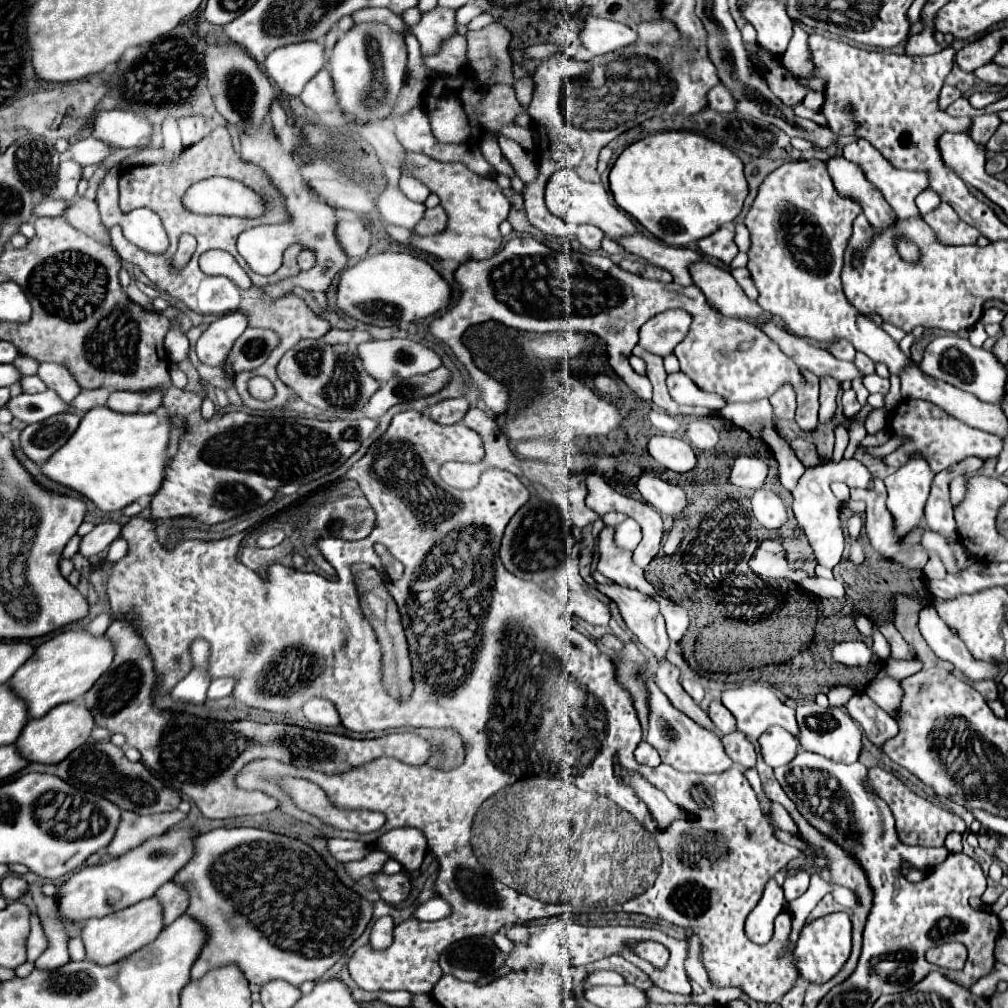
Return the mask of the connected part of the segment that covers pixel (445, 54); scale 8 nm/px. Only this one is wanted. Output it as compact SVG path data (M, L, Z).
M453 33L441 43L437 53L423 55L423 65L441 75L459 73L465 65L465 37Z

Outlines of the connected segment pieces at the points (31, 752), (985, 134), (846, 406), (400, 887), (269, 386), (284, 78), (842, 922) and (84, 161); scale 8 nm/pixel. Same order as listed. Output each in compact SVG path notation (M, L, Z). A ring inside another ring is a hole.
M77 701L61 703L61 705L53 707L45 717L29 721L23 727L21 735L17 737L15 747L17 747L17 753L21 753L21 757L27 759L29 763L55 765L61 759L65 759L73 749L81 747L89 739L91 729L93 729L93 717L91 717L89 709L85 709L85 705L81 705Z
M985 113L985 115L979 115L979 117L973 117L973 125L971 125L971 131L969 135L977 141L977 143L987 143L989 137L997 131L997 127L1001 125L1001 119L997 113Z
M849 389L849 391L845 391L845 393L843 393L841 403L843 403L843 413L845 413L845 417L847 417L847 419L855 417L855 415L859 413L859 409L861 409L861 405L859 405L859 403L857 403L857 399L855 399L855 391L853 391L853 389Z
M401 871L397 875L387 875L387 873L375 873L373 875L373 885L375 889L379 891L381 899L395 905L395 903L401 903L403 899L407 899L409 895L409 879L407 875Z
M251 377L251 379L249 379L249 393L251 393L253 397L257 397L259 401L261 401L261 399L263 399L263 401L269 401L269 399L275 397L275 387L273 387L273 383L271 383L269 379L265 379L265 377Z
M323 41L289 43L271 51L263 65L277 87L295 97L327 65L327 51Z
M831 913L831 915L825 915L821 919L807 923L799 935L801 943L797 943L795 957L793 957L793 965L799 973L799 977L807 979L815 985L823 985L829 979L833 979L851 955L851 929L853 927L851 927L851 919L847 913ZM801 947L809 947L809 957L807 957L805 949L801 949Z
M85 137L69 143L69 149L65 151L65 157L79 163L81 167L85 165L95 165L103 161L109 155L109 147L103 141L97 141L95 137Z

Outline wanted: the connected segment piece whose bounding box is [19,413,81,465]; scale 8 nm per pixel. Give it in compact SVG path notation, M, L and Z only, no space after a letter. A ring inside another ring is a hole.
M59 413L45 421L27 425L19 435L21 451L37 465L45 463L79 427L77 413Z

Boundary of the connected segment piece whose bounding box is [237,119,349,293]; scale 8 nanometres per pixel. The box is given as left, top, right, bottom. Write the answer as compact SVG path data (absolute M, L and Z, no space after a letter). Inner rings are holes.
M265 119L263 125L259 125L259 129L241 129L239 137L241 137L241 153L239 155L245 161L253 161L255 165L261 165L269 173L271 181L285 195L289 215L293 217L289 223L283 223L283 225L263 225L263 227L255 227L255 230L241 233L237 239L239 255L249 263L249 267L255 273L271 275L279 269L283 251L293 243L301 243L303 247L313 249L317 253L317 265L307 273L299 273L297 277L291 277L293 281L289 281L289 285L297 285L297 287L303 287L309 291L325 293L329 289L333 277L337 273L341 273L345 269L345 265L349 263L349 257L337 239L337 223L339 223L337 209L331 207L327 201L323 201L313 191L313 187L303 177L303 163L295 161L293 151L283 149L269 119Z

